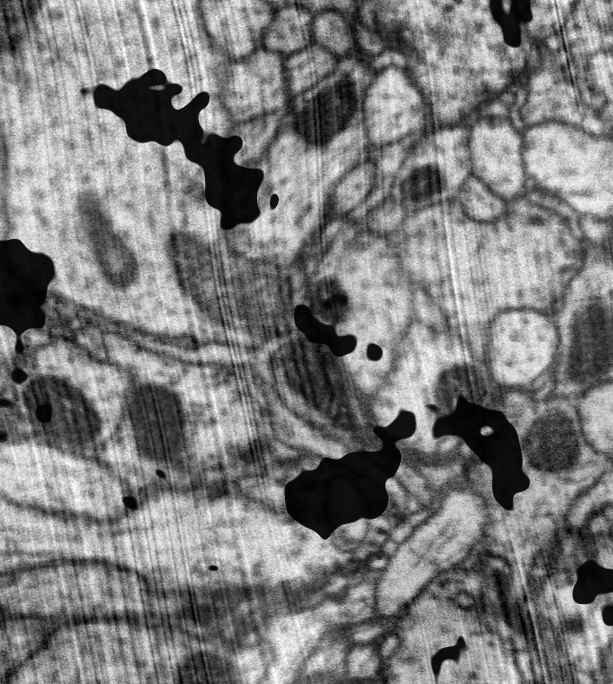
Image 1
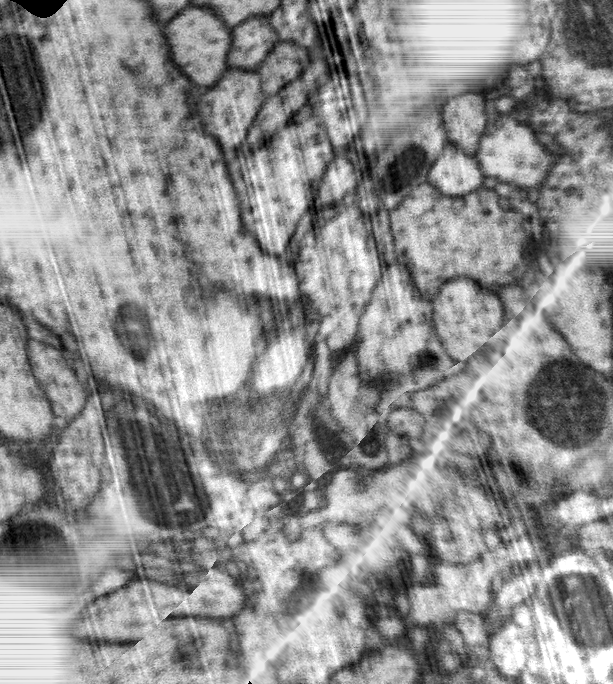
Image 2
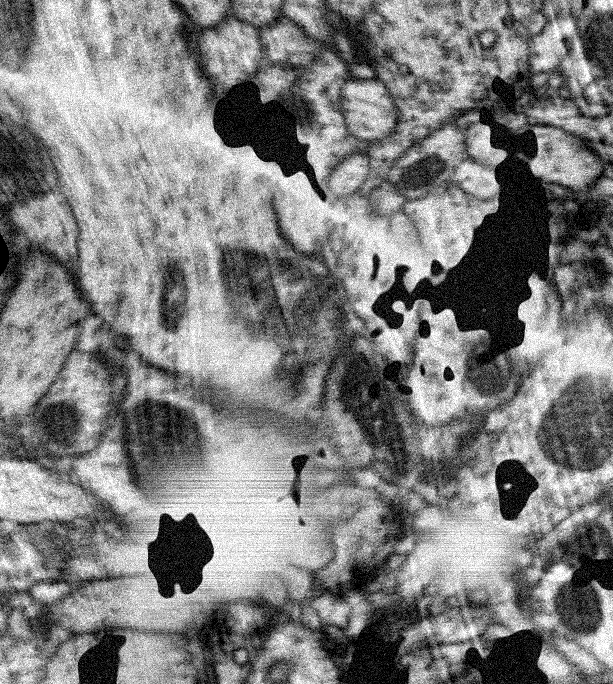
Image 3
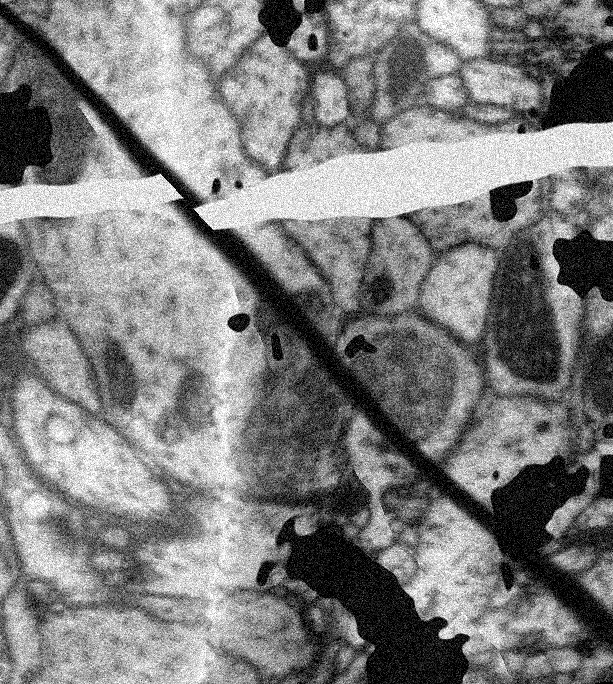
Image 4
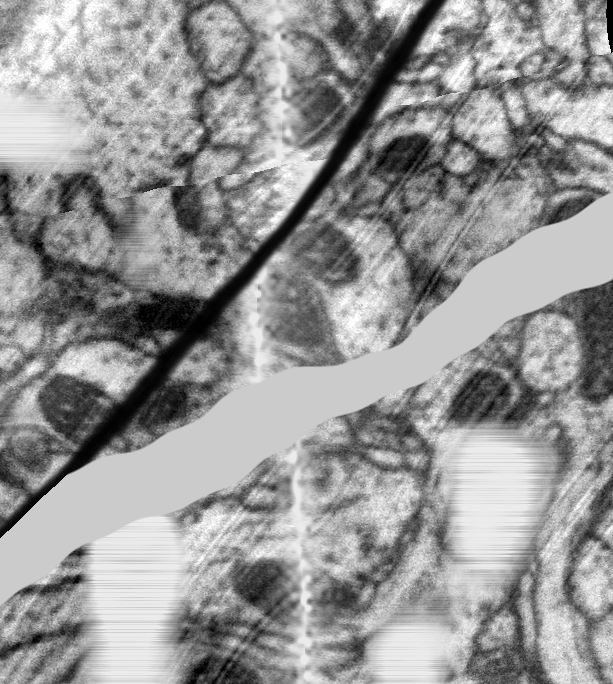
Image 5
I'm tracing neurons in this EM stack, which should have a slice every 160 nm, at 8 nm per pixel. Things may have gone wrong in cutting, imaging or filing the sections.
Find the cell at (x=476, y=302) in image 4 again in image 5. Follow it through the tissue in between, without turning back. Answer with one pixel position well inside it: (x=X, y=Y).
(x=552, y=354)

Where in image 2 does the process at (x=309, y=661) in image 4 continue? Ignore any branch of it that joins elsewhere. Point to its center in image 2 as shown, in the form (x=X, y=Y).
(x=147, y=612)

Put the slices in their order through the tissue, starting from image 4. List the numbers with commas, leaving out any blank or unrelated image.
4, 2, 3, 1, 5

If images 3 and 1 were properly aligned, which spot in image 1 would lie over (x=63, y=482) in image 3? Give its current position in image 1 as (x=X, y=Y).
(x=66, y=457)

